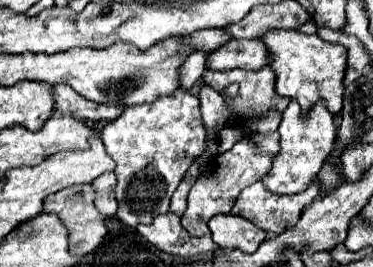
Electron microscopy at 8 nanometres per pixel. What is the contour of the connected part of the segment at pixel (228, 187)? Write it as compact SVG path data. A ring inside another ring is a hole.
M278 131L269 133L253 133L238 141L230 151L218 155L206 171L198 177L188 195L188 209L182 215L182 225L192 237L208 235L208 221L214 215L228 215L240 191L256 181L260 181L268 169L272 167L272 159L280 149L280 134Z

